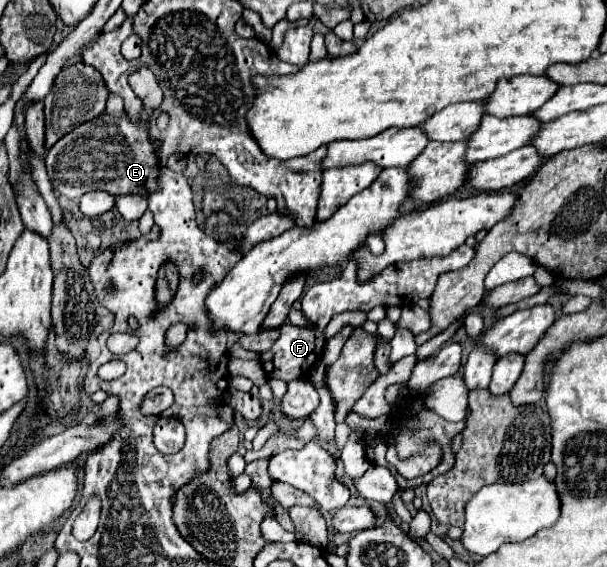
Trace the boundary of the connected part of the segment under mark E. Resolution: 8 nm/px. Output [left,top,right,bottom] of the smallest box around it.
[29,113,159,225]

